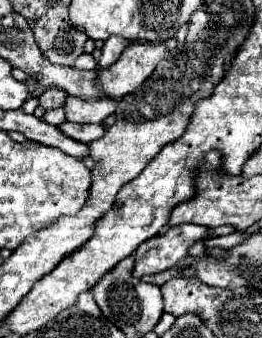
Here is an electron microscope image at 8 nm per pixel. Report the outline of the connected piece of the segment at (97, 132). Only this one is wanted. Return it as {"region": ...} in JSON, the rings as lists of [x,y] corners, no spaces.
{"region":[[[63,121],[59,125],[59,129],[63,135],[67,135],[79,143],[91,143],[91,141],[103,137],[103,133],[105,133],[103,125],[87,125],[87,123],[79,125],[79,123],[69,123],[69,121]]]}

